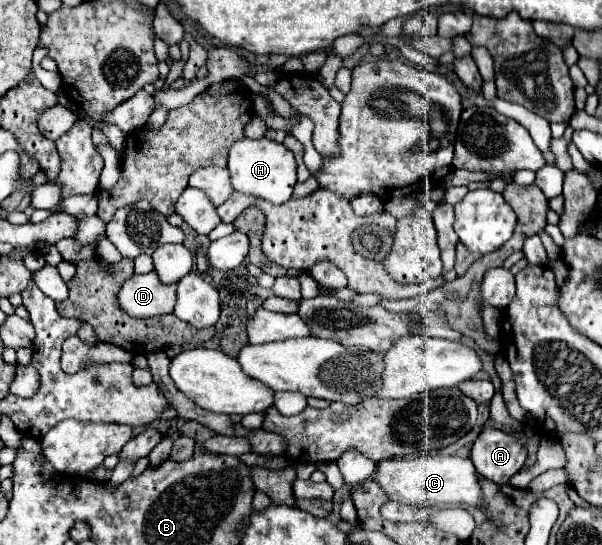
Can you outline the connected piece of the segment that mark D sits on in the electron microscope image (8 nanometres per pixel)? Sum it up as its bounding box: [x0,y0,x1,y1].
[118,275,176,317]

